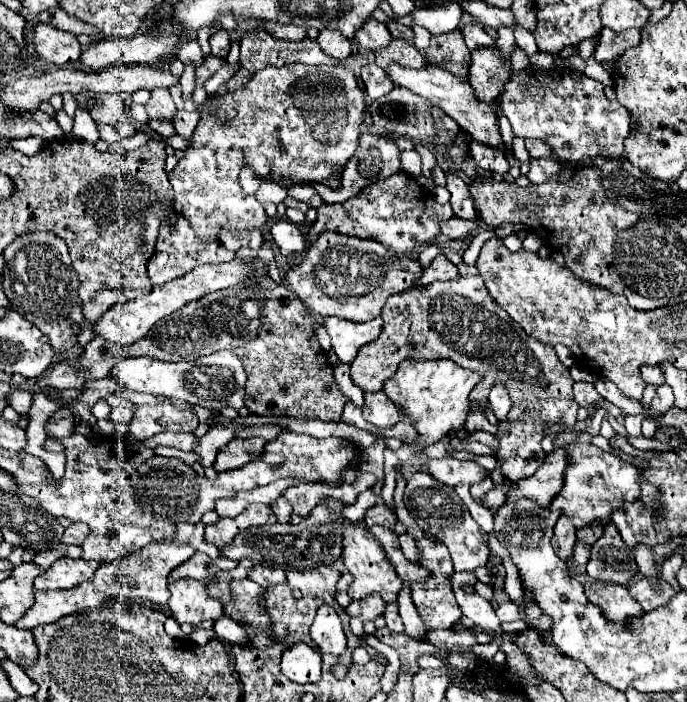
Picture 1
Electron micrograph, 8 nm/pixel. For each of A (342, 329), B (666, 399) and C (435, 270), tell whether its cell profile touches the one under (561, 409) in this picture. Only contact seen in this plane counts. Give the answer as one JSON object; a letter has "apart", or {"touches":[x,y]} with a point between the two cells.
{"A":{"touches":[371,340]},"B":"apart","C":{"touches":[436,281]}}

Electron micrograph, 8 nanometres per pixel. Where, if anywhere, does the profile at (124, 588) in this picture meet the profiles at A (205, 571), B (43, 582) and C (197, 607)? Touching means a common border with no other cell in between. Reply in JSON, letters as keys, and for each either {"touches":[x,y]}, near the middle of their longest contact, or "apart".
{"A":{"touches":[177,566]},"B":{"touches":[72,587]},"C":{"touches":[169,595]}}

